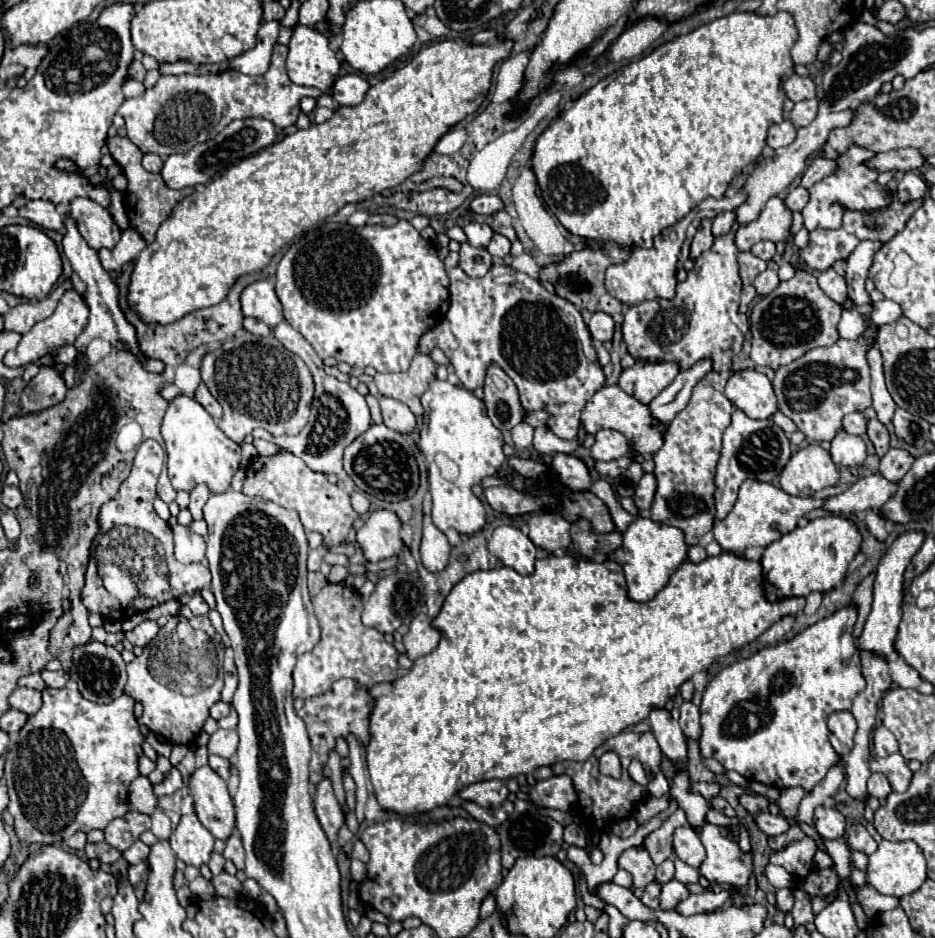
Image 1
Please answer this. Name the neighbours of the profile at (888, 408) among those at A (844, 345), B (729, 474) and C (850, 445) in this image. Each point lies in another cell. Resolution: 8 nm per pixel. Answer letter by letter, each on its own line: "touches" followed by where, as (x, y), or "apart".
A: touches (869, 374)
B: apart
C: apart

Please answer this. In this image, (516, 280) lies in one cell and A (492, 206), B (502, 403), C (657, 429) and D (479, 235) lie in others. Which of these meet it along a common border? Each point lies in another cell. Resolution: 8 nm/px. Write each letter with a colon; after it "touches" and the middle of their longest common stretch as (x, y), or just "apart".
A: apart
B: touches (510, 378)
C: touches (588, 400)
D: apart

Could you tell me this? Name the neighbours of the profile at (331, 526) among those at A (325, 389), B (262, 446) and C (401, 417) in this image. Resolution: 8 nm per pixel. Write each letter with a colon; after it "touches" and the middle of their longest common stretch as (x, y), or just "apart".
A: touches (304, 462)
B: touches (268, 455)
C: apart

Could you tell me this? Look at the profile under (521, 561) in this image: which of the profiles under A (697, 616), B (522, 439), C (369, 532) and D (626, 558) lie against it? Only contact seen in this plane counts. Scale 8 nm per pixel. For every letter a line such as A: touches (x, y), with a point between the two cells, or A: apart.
A: touches (519, 572)
B: apart
C: apart
D: apart

